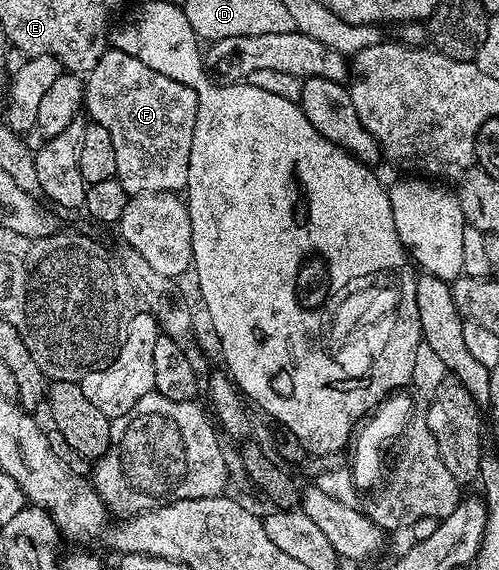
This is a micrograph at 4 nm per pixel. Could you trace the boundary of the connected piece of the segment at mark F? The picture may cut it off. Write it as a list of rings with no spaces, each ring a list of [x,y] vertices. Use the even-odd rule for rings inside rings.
[[[110,47],[107,48],[104,55],[100,55],[100,63],[96,63],[96,67],[85,74],[84,109],[93,124],[105,127],[108,130],[108,135],[112,135],[112,147],[116,151],[117,178],[126,193],[131,195],[140,193],[178,193],[185,190],[188,183],[188,155],[192,155],[192,135],[196,131],[196,119],[198,118],[198,96],[196,91],[192,91],[192,87],[184,87],[184,83],[176,83],[176,79],[168,79],[168,75],[160,75],[160,71],[152,71],[152,67],[140,63],[140,59],[132,59],[132,55]]]

